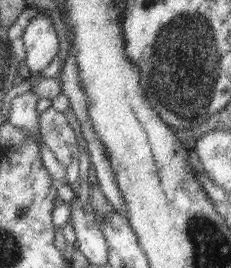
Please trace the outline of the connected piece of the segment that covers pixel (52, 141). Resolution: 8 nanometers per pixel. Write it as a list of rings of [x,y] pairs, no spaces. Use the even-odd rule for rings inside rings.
[[[52,107],[39,114],[40,139],[64,167],[65,183],[70,187],[75,187],[74,182],[79,180],[81,151],[75,132],[66,120],[66,114]]]

